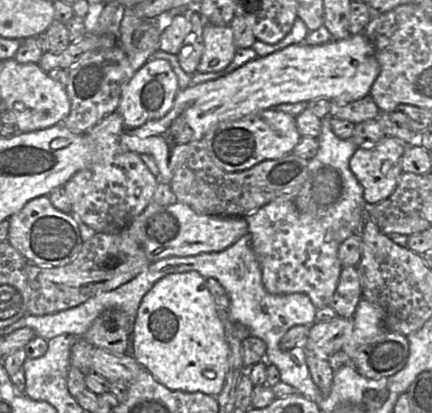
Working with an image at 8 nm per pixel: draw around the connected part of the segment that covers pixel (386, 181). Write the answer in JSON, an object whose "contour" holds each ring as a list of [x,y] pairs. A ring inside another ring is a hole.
{"contour":[[[385,136],[378,143],[358,148],[349,167],[361,186],[368,205],[388,198],[403,173],[401,160],[407,145],[400,139]]]}

